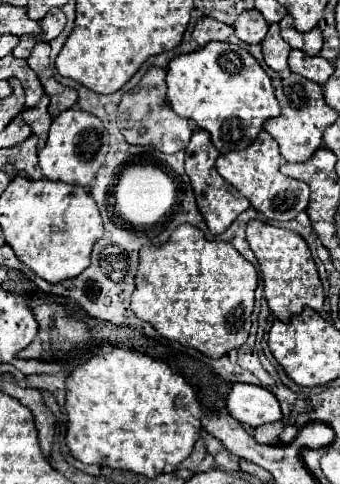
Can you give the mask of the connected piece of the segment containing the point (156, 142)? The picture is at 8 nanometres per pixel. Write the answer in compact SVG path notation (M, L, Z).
M150 67L140 83L130 93L122 95L122 101L118 105L118 129L132 145L150 145L154 149L160 149L162 153L178 153L186 149L192 133L188 119L178 117L168 103L164 75L164 69Z

